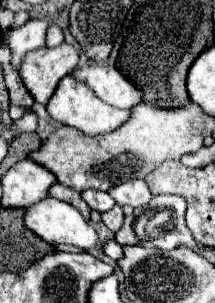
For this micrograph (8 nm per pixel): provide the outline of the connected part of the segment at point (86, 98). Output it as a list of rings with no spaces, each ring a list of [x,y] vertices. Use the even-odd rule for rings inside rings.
[[[66,75],[66,77],[60,81],[60,85],[58,85],[56,93],[52,95],[52,99],[48,101],[46,109],[48,109],[48,113],[52,115],[52,119],[60,121],[62,125],[70,125],[70,127],[74,127],[74,129],[78,129],[78,131],[84,131],[86,135],[110,133],[110,131],[118,129],[122,123],[126,123],[126,119],[130,117],[130,111],[120,111],[120,109],[116,109],[116,107],[106,105],[104,101],[100,101],[100,99],[94,95],[94,91],[92,91],[90,87],[86,87],[84,83],[76,81],[76,79],[70,77],[70,75]]]

